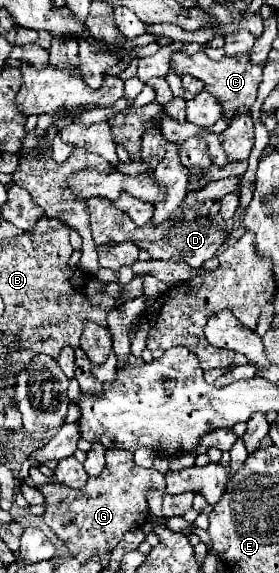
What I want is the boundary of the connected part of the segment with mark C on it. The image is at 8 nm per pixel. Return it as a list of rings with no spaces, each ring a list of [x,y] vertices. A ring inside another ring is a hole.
[[[176,50],[176,52],[172,52],[170,70],[174,70],[180,76],[190,74],[194,78],[200,78],[204,82],[204,88],[220,102],[222,118],[226,118],[226,122],[232,122],[232,118],[234,118],[234,114],[230,114],[230,112],[236,112],[238,108],[252,108],[252,104],[256,102],[258,84],[262,80],[262,68],[260,66],[250,66],[248,56],[242,56],[242,58],[224,56],[220,62],[214,62],[204,52],[198,52],[198,54],[190,56],[182,50]]]

